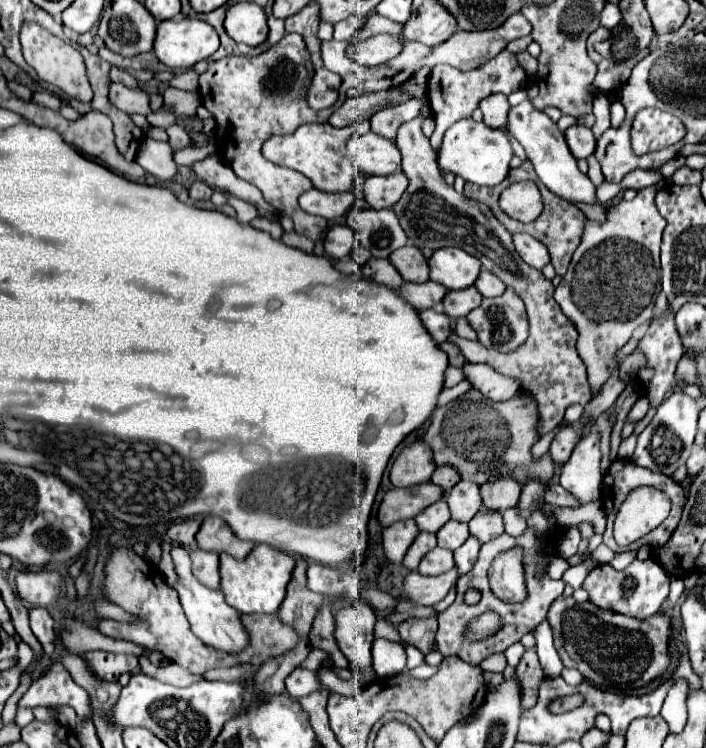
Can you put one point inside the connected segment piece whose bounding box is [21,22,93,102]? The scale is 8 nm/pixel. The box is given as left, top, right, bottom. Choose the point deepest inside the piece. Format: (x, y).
(57, 62)

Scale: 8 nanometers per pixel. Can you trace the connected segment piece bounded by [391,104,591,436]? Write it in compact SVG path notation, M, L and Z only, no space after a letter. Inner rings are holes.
M425 104L409 122L403 122L397 130L397 148L403 156L403 172L409 178L409 186L401 200L391 208L407 238L413 242L413 246L421 250L439 250L445 246L457 246L465 252L473 254L481 260L483 268L497 274L507 286L515 290L515 294L525 302L527 316L529 316L529 338L523 346L519 346L511 354L503 354L491 348L485 348L479 342L471 342L465 338L459 338L455 332L449 336L449 342L457 344L461 354L469 362L481 362L489 364L493 370L499 370L499 374L507 378L521 380L521 390L529 394L537 404L537 432L539 436L545 436L547 432L555 430L563 422L563 414L567 406L571 404L587 404L591 400L591 388L587 382L585 364L579 358L575 350L577 342L577 330L573 322L561 312L559 304L553 298L553 284L543 276L541 270L535 270L527 266L519 254L515 252L511 234L507 228L491 214L491 210L483 204L471 202L471 198L457 194L453 186L443 186L443 176L437 168L435 150L429 144L429 138L421 132L421 122L425 120L425 114L431 112L431 108ZM443 202L445 202L445 218L443 218Z

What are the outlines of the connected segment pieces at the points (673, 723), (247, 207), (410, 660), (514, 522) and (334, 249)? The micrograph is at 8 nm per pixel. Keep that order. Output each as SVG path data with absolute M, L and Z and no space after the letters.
M677 678L677 680L673 680L673 686L671 686L671 690L663 702L661 716L669 724L671 732L681 732L685 728L685 722L687 722L687 708L685 708L687 690L689 690L687 680Z
M229 196L229 204L237 210L237 220L241 224L249 224L253 218L257 218L257 208L255 206L251 206L251 204L247 204L239 198L233 198L233 196Z
M405 644L405 652L407 652L407 670L423 664L423 658L425 658L425 656L423 656L419 650L415 650L415 646L407 646L407 644Z
M513 506L511 510L505 510L503 518L505 518L505 532L507 532L509 536L519 536L519 534L523 534L523 530L527 528L527 522L525 522L525 518L521 516L521 512L519 512L517 506Z
M333 226L325 234L325 252L331 258L345 258L355 246L355 236L349 226Z

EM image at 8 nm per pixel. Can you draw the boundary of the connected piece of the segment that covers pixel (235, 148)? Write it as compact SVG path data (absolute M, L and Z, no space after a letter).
M285 34L281 42L259 56L225 56L223 60L211 62L209 70L199 76L199 94L203 106L213 114L217 122L217 154L229 162L239 178L255 184L275 210L289 214L295 222L297 234L317 242L327 232L327 220L303 212L297 204L297 198L313 188L311 180L295 170L265 162L265 158L261 156L261 146L271 134L291 134L301 124L327 122L331 112L339 108L347 98L347 94L341 94L335 106L327 110L311 110L307 102L307 88L313 78L313 64L309 72L307 62L311 62L311 54L303 42L303 36Z

